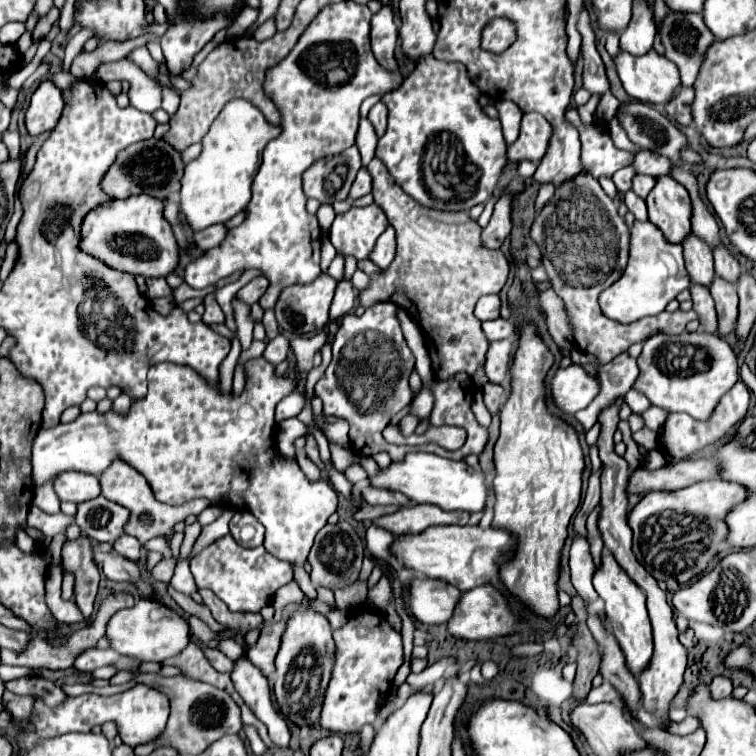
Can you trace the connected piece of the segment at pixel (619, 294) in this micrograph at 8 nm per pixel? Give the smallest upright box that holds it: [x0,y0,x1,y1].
[600,220,690,324]

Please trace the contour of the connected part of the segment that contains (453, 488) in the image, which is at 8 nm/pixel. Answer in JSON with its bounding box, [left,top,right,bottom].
[370,452,488,512]

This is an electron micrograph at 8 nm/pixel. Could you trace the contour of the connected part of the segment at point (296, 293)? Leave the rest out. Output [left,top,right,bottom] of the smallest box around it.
[276,274,336,334]

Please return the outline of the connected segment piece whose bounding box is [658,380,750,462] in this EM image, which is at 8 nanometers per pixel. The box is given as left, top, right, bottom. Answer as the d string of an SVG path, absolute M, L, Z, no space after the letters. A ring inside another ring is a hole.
M738 380L734 384L734 388L720 400L718 408L712 414L712 418L706 420L706 422L698 422L692 416L686 416L682 412L670 412L666 422L658 430L658 446L660 446L660 450L664 454L668 454L672 458L672 462L690 458L694 452L700 452L706 446L712 446L712 444L720 442L732 428L736 428L746 418L748 404L750 404L750 392L748 392L746 384L742 380Z

